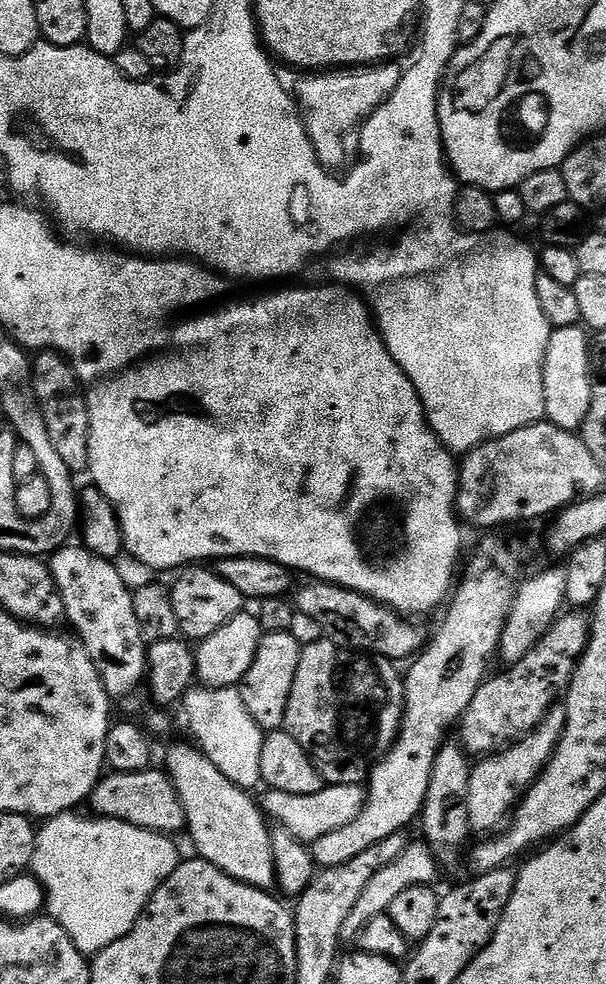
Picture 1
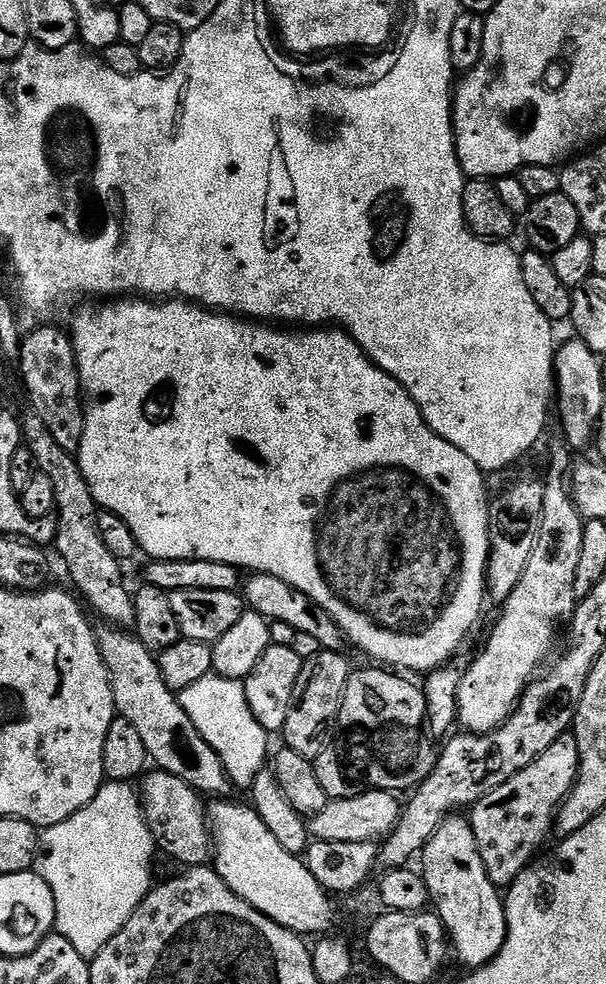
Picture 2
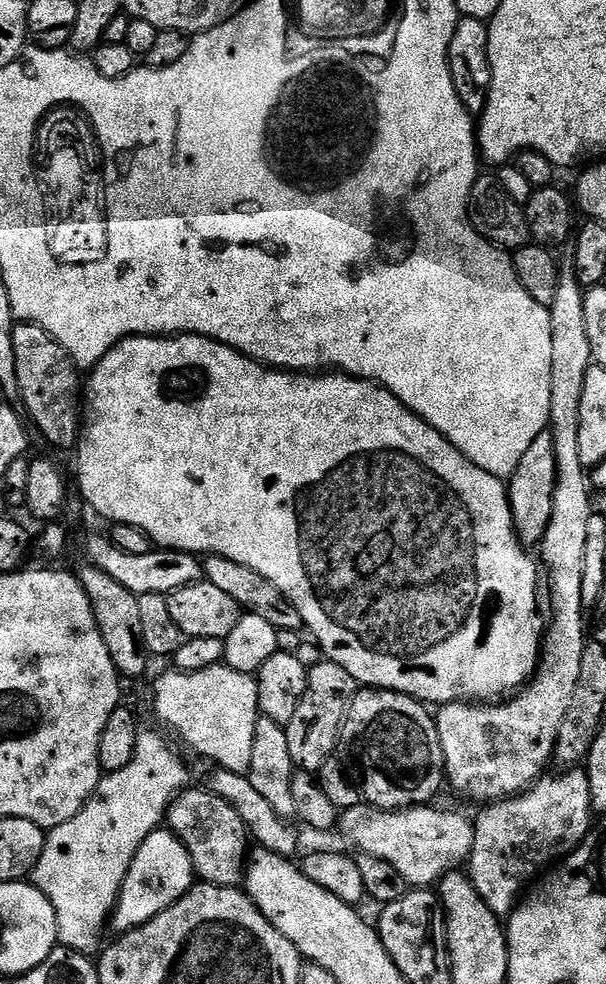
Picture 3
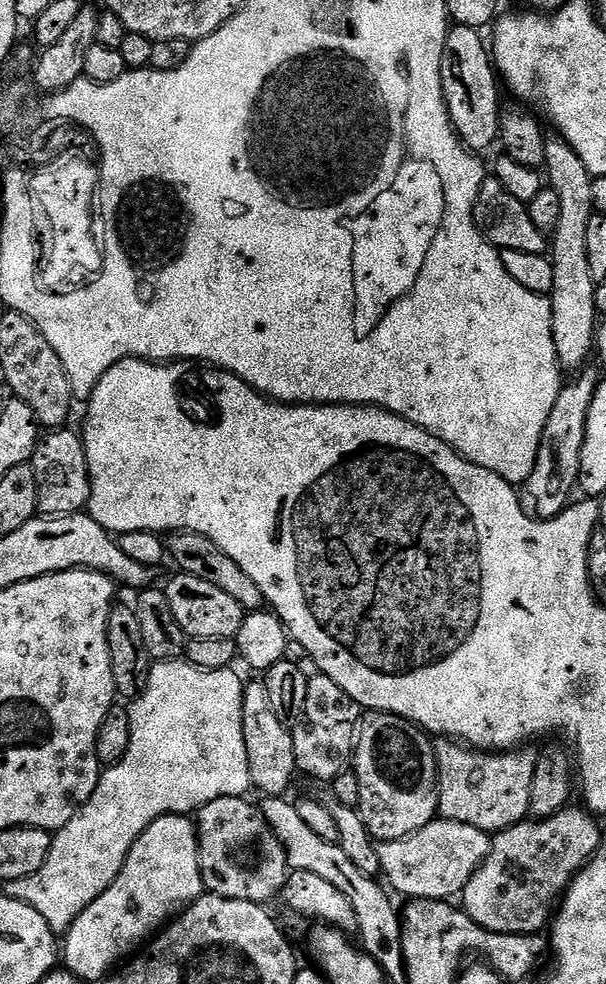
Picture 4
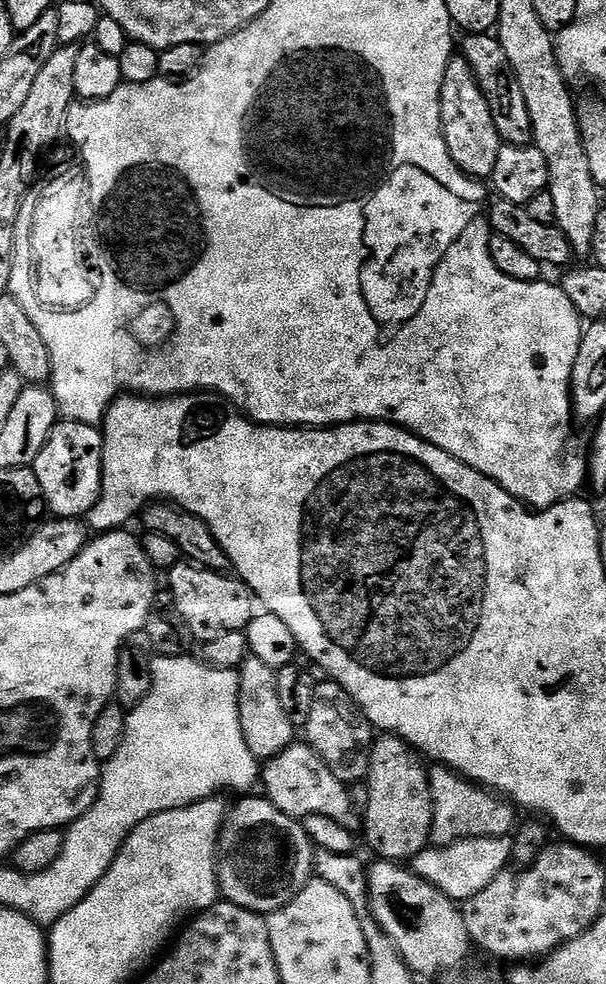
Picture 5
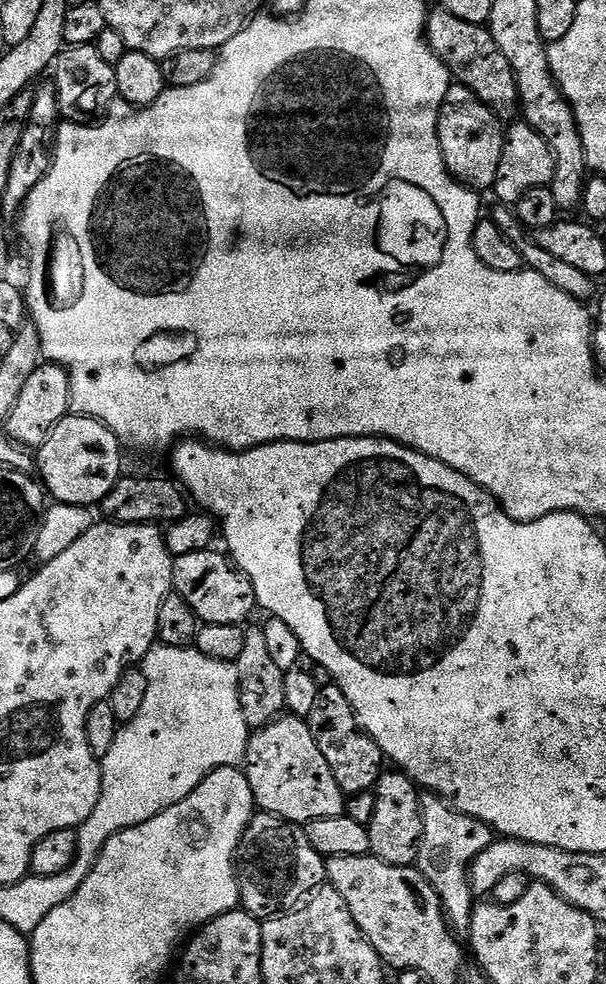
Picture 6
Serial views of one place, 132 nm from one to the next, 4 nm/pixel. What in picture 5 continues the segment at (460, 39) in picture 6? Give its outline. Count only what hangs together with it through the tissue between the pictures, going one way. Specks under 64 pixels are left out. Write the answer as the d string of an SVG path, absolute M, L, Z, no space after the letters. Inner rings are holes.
M473 32L463 38L462 55L470 70L474 70L474 78L490 106L490 114L494 114L494 127L498 129L501 141L514 146L532 143L530 110L526 107L518 74L514 74L514 66L510 66L510 58L506 58L506 50L502 50L499 39L486 32Z

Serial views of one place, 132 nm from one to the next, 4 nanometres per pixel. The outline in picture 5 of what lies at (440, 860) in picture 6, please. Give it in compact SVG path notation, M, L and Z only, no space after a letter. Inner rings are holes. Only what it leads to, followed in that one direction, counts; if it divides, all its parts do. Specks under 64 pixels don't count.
M433 763L428 768L428 785L432 799L432 831L430 840L433 845L443 846L452 844L455 840L469 840L470 838L486 838L487 836L507 836L517 827L517 809L503 795L497 794L463 776L453 772L442 764Z

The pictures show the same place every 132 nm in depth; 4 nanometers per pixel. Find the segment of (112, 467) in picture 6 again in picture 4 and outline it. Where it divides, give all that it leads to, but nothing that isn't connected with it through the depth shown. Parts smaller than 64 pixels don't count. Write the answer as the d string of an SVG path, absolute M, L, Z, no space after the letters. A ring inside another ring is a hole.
M52 430L41 439L32 455L31 466L34 482L38 482L38 506L46 516L69 516L84 512L90 498L90 474L86 462L86 450L79 431Z

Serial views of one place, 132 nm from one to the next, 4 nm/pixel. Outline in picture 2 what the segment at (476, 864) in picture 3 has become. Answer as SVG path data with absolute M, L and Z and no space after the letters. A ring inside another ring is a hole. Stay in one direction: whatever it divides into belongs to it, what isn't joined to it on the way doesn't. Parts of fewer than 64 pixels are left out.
M566 731L526 770L518 770L510 782L502 782L472 805L470 819L474 838L478 838L478 854L482 854L482 866L497 888L507 889L520 871L537 859L536 851L547 842L548 835L553 835L556 809L576 785L579 765L578 742L571 731Z

